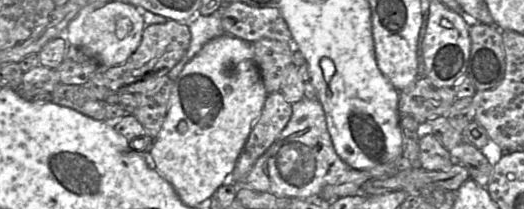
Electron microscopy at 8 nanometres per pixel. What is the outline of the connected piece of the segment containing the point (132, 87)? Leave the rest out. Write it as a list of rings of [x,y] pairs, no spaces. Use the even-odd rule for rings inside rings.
[[[168,20],[163,24],[145,26],[141,42],[134,53],[121,65],[103,68],[105,85],[116,93],[136,94],[145,92],[157,84],[157,80],[183,58],[190,45],[188,23]]]

